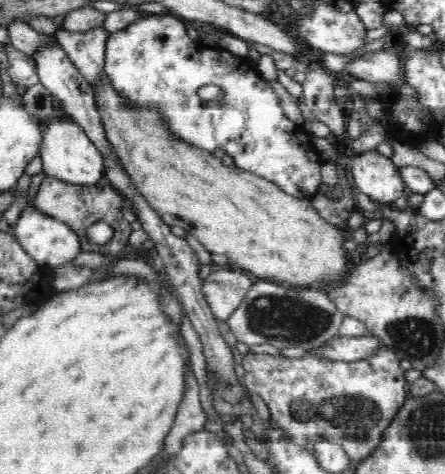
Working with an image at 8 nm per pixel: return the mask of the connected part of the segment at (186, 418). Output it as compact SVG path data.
M193 371L186 372L187 384L184 388L184 398L179 403L179 408L168 435L164 440L164 454L172 457L181 450L183 439L189 434L209 427L207 414L201 405L199 397L199 384Z

